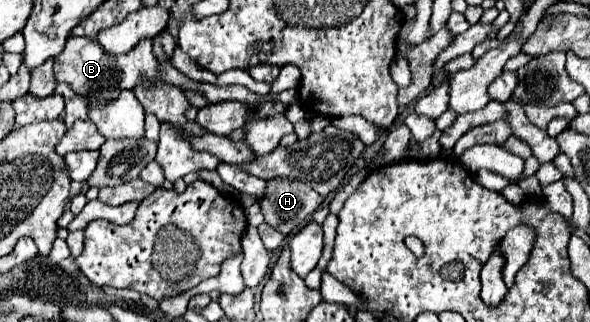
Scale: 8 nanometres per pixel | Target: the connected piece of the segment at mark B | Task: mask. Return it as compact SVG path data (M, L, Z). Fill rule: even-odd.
M70 36L62 54L58 54L58 58L54 58L54 78L56 78L56 82L70 84L70 88L76 94L86 98L88 106L92 106L94 100L98 104L116 100L122 90L126 90L126 88L132 90L138 84L138 78L142 78L142 74L146 74L148 78L158 78L156 68L158 66L156 66L156 58L152 54L152 40L150 38L142 40L132 52L128 52L124 56L110 56L94 40Z

